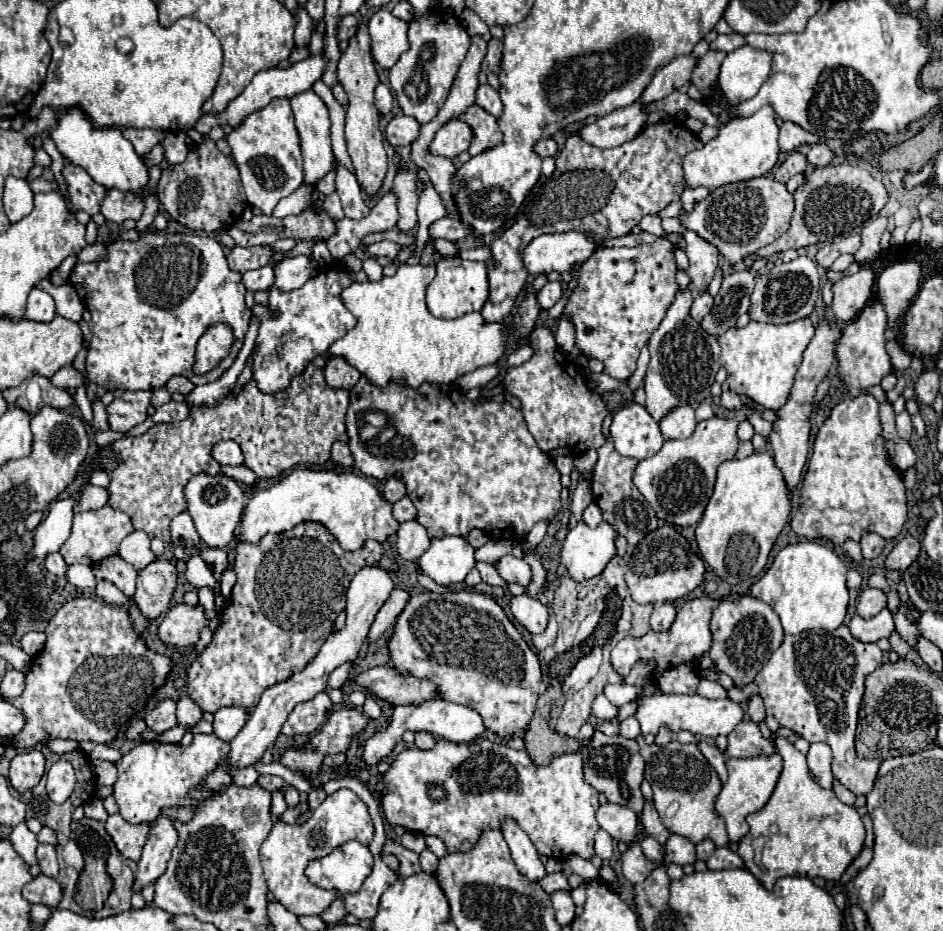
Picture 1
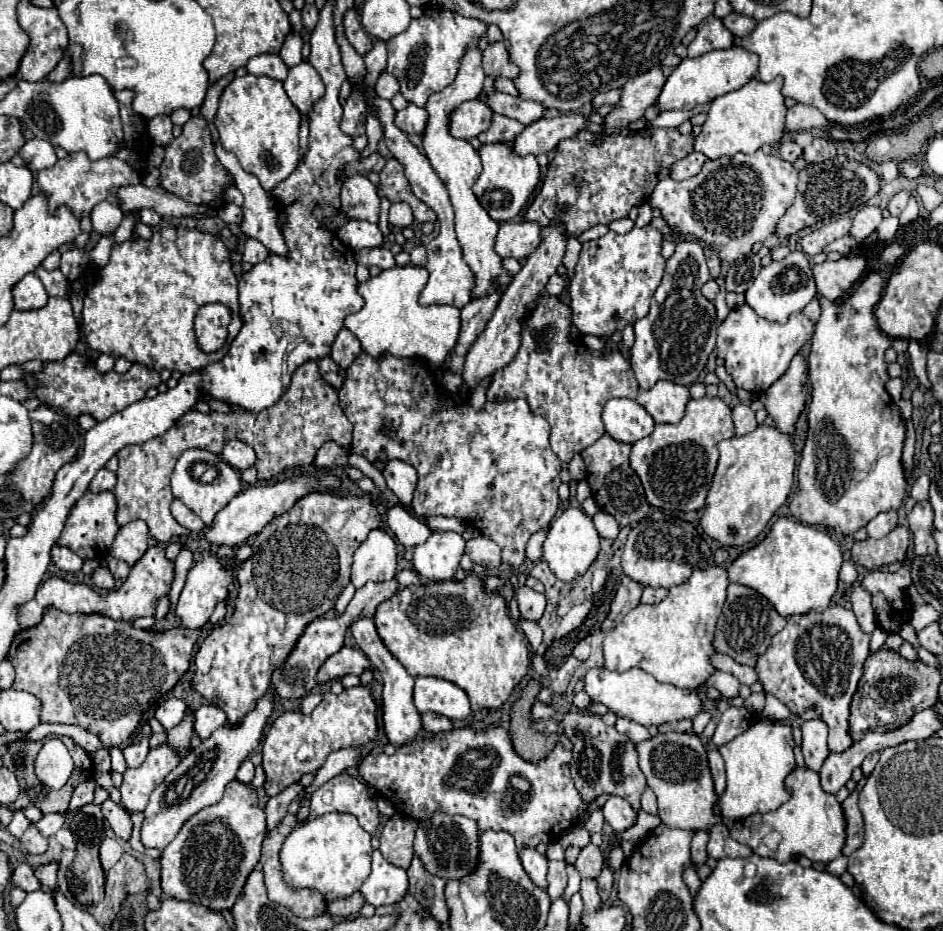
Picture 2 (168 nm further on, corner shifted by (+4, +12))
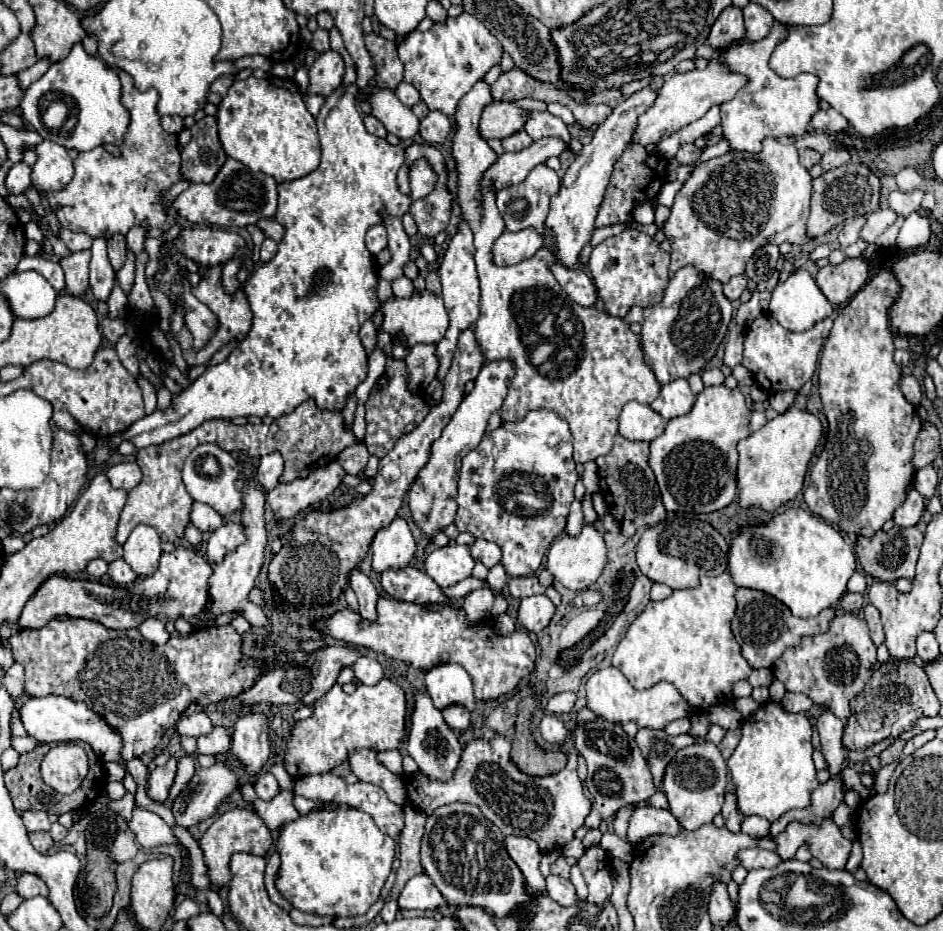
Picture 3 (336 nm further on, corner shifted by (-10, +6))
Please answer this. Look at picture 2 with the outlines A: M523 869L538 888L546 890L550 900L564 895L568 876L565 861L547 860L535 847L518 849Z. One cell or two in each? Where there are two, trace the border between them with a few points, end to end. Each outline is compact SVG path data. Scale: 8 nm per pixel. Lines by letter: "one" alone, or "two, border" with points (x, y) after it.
A: two, border (548, 861), (545, 874), (547, 880), (546, 889)

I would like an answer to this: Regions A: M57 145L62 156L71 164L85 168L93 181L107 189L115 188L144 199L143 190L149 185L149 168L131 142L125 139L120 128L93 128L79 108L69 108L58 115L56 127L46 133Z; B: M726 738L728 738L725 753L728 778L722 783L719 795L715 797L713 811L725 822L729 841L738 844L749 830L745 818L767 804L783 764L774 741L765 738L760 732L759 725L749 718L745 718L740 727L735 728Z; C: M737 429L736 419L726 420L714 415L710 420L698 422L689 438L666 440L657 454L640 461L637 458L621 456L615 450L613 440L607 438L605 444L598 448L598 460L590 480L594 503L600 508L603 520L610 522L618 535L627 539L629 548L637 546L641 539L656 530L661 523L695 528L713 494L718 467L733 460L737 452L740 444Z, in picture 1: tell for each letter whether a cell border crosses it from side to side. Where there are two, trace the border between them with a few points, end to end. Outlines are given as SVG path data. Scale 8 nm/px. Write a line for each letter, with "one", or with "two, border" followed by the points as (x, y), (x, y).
A: one
B: two, border (776, 753), (770, 756), (727, 757)
C: two, border (640, 461), (634, 467), (632, 482), (661, 522)

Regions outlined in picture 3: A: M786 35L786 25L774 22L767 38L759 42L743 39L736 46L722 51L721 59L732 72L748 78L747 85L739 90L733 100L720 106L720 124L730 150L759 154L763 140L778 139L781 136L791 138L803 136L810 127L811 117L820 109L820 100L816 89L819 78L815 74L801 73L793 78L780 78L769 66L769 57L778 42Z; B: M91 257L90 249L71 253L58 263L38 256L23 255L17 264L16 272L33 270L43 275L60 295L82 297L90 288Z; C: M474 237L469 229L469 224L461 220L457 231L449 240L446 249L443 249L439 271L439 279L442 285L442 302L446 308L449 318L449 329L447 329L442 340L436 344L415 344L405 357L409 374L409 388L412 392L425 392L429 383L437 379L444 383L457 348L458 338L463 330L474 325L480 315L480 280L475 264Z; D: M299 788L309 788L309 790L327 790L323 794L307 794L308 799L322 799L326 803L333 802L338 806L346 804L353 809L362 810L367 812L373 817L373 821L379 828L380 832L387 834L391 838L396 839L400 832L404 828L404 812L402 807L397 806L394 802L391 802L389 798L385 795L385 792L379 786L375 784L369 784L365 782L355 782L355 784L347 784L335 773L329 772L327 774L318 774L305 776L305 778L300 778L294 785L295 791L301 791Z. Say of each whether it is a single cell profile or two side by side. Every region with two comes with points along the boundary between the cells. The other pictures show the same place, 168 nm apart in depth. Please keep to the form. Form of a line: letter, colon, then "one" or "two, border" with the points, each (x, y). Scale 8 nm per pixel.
A: one
B: two, border (58, 262), (63, 270), (64, 282), (64, 286), (59, 293)
C: two, border (436, 345), (435, 355), (438, 363), (435, 373), (436, 378)
D: one

